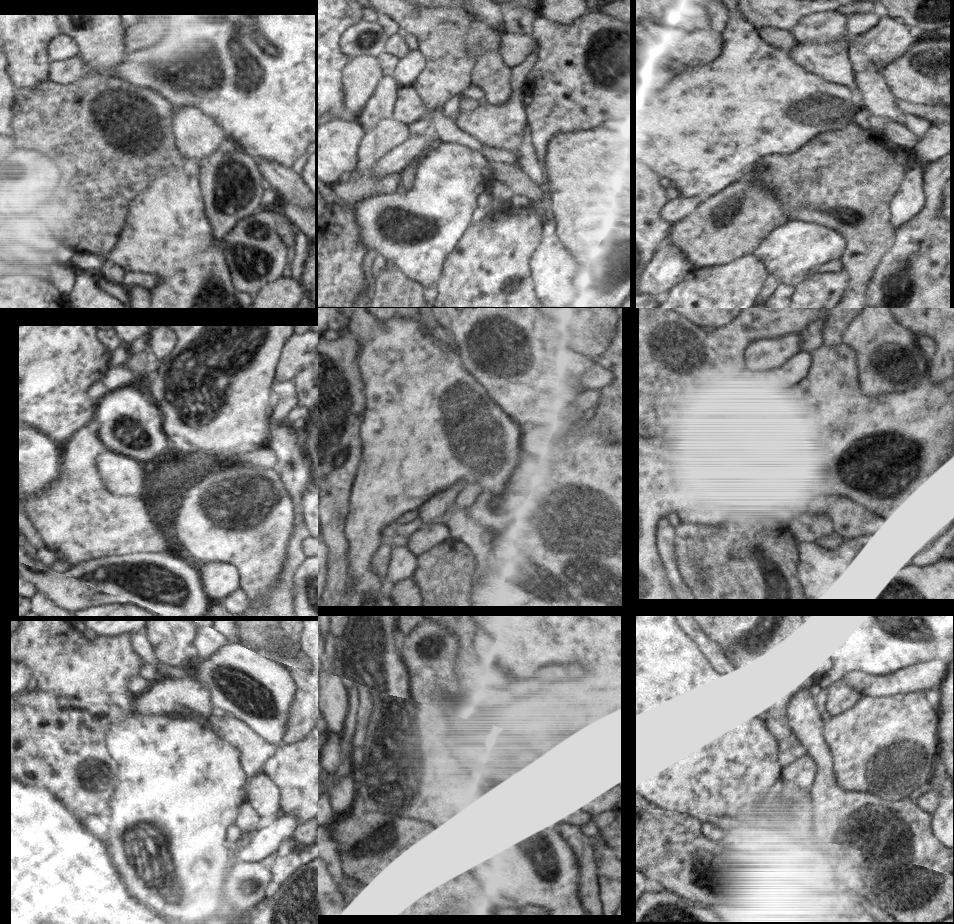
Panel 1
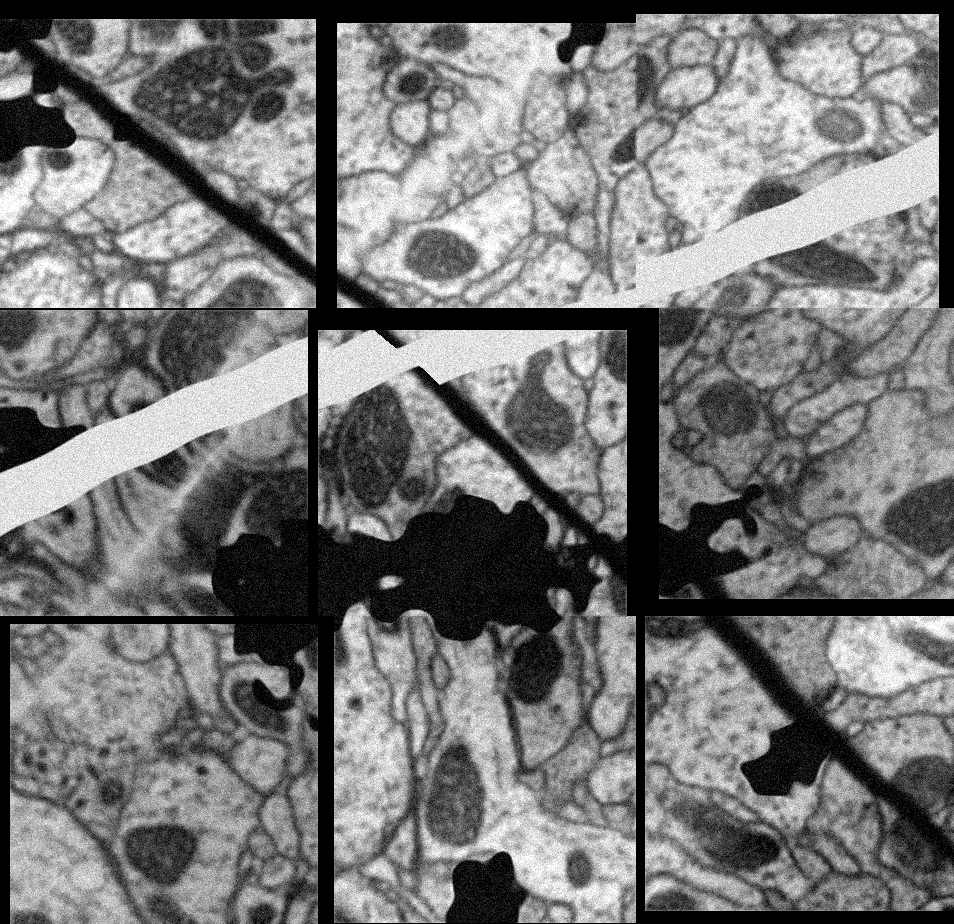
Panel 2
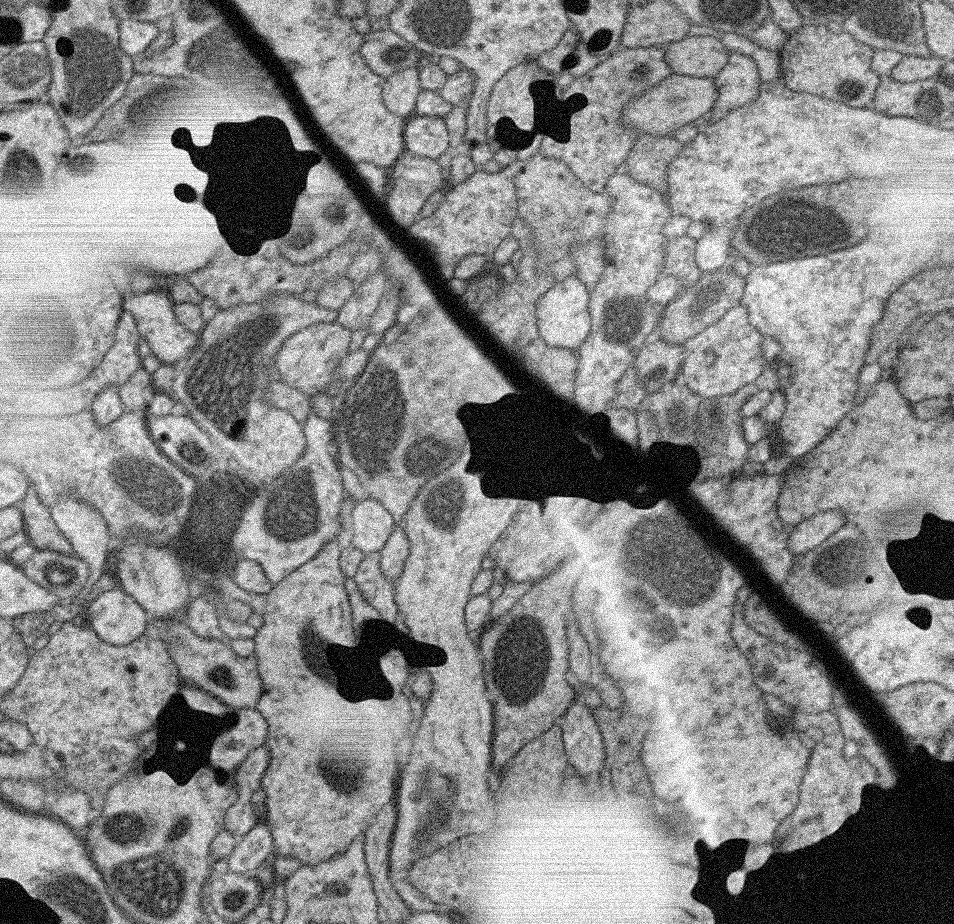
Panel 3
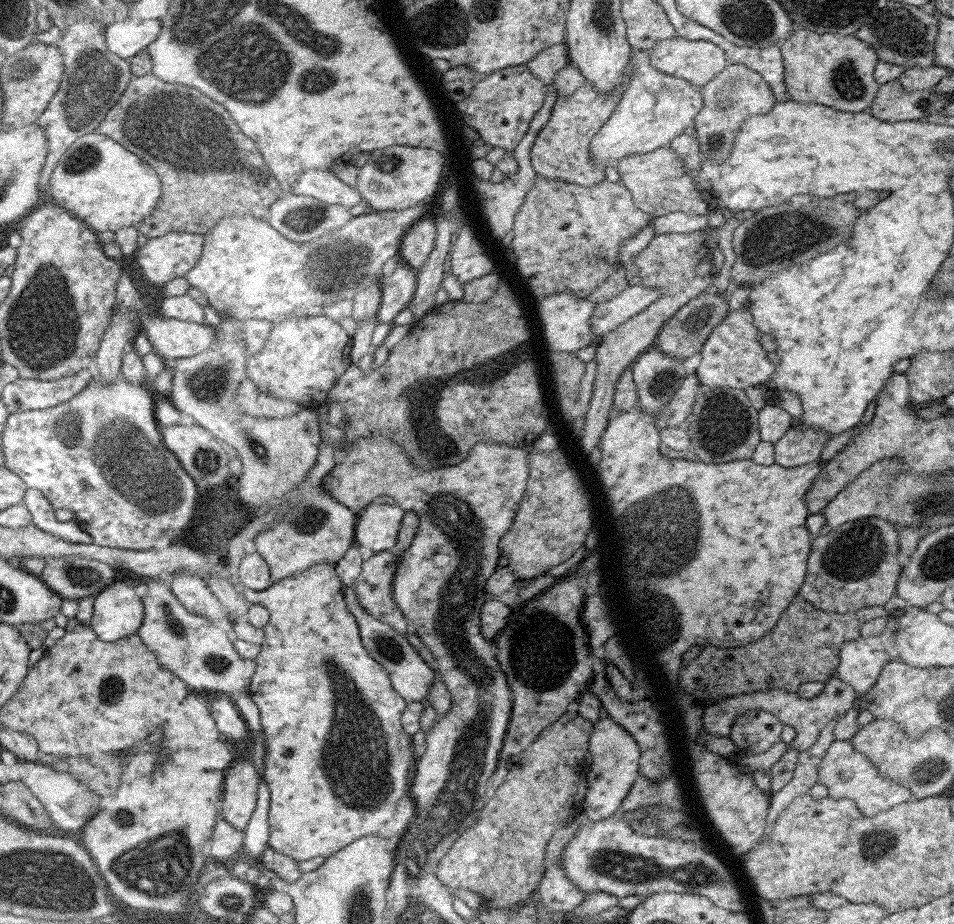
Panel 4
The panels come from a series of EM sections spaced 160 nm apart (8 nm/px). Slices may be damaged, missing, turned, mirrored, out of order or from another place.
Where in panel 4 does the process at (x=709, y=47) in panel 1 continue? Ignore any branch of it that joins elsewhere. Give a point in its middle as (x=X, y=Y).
(x=656, y=108)

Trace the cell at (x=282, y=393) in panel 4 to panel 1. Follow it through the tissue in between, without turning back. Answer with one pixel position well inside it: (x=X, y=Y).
(x=303, y=352)

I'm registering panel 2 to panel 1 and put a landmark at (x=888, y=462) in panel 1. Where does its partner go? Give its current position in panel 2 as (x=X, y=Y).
(x=931, y=513)

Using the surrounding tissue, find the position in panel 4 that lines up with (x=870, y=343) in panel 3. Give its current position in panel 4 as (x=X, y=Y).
(x=878, y=341)

